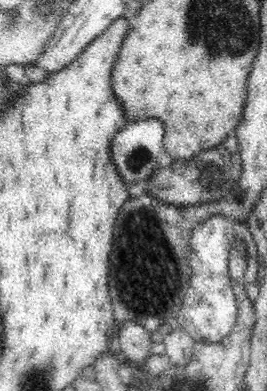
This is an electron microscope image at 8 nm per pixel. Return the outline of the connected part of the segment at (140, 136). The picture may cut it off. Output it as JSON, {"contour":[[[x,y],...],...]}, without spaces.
{"contour":[[[154,118],[128,120],[122,130],[115,134],[110,141],[109,159],[124,182],[138,182],[138,180],[144,180],[153,174],[159,160],[165,155],[164,135],[164,126]]]}

